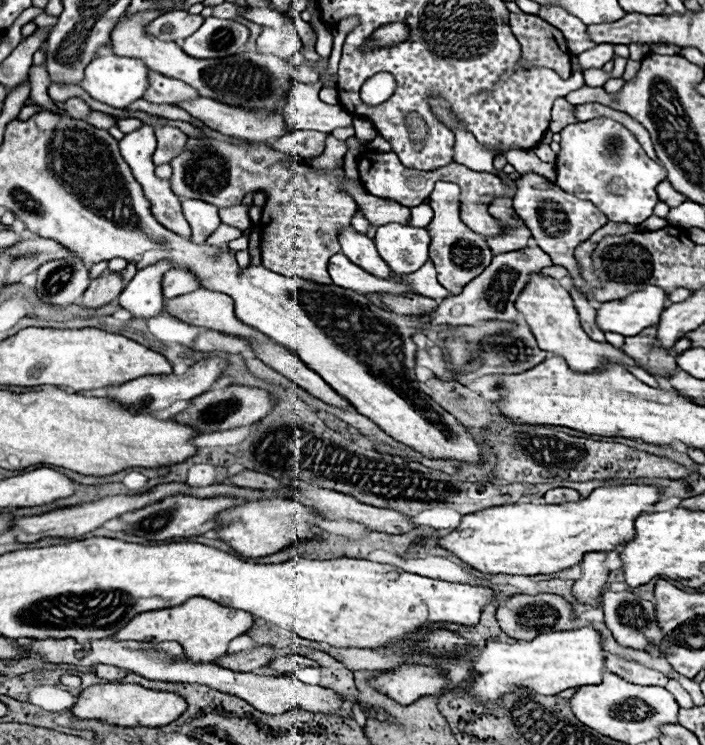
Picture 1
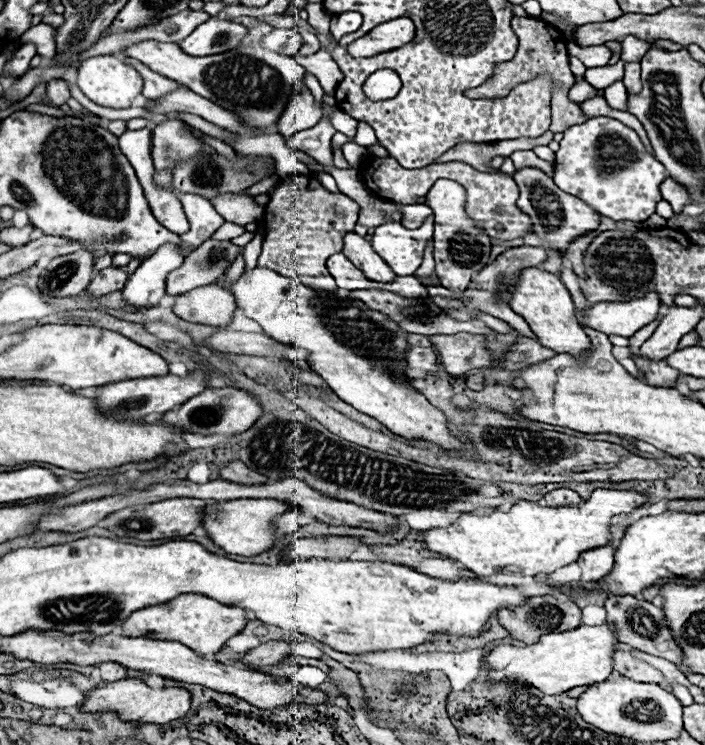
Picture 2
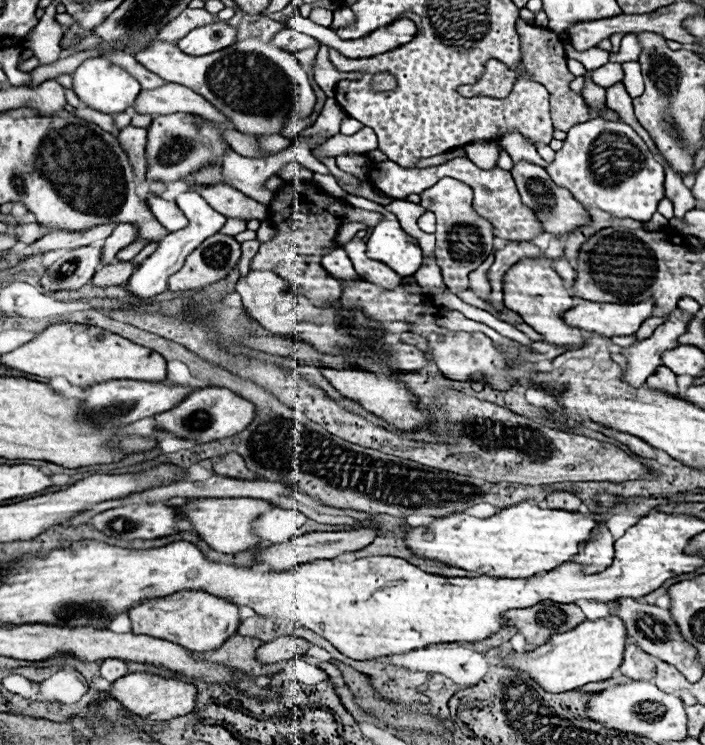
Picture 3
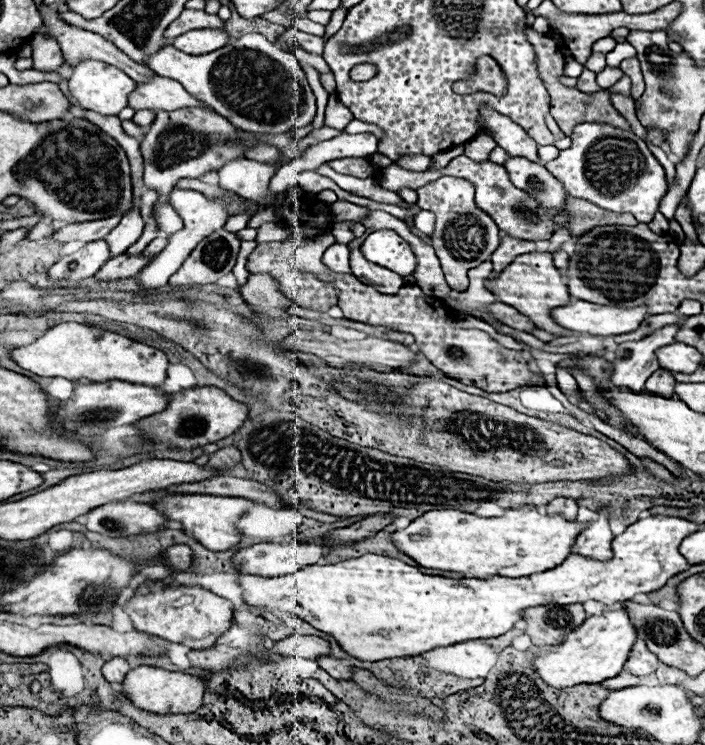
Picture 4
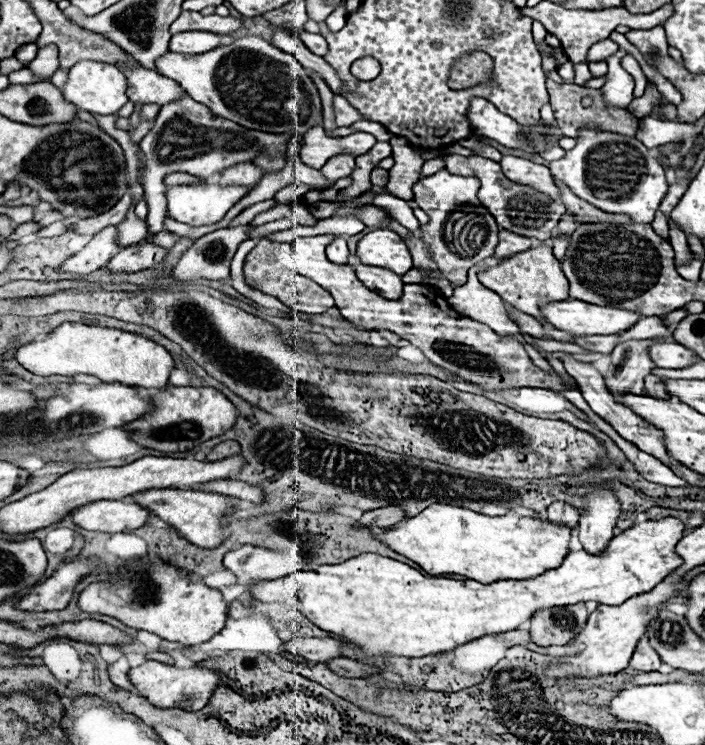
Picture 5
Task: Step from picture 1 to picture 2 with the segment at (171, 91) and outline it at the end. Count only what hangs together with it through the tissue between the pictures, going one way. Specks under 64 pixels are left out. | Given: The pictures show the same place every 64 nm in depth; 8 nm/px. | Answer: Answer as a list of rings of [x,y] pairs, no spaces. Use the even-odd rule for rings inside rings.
[[[124,56],[124,62],[126,62],[126,64],[130,64],[130,66],[132,66],[140,76],[142,76],[142,80],[144,80],[142,94],[144,94],[144,98],[164,96],[164,92],[170,92],[172,88],[182,86],[182,84],[178,84],[178,82],[174,82],[174,80],[168,80],[168,78],[164,78],[164,76],[160,76],[160,74],[152,72],[148,66],[140,64],[140,62],[138,62],[138,60],[134,60],[134,58]]]

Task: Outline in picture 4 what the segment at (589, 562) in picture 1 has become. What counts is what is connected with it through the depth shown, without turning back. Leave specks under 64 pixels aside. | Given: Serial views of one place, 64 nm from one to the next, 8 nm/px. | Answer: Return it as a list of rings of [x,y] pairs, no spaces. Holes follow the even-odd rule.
[[[608,508],[596,510],[598,518],[590,520],[588,526],[580,532],[576,538],[580,546],[580,554],[594,558],[594,560],[608,560],[612,558],[610,542],[614,540],[614,534],[610,532],[610,512]]]

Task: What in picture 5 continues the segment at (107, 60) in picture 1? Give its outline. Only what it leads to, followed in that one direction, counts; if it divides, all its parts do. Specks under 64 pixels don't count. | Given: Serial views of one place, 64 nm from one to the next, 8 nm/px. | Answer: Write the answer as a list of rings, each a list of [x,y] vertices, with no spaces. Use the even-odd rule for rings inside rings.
[[[80,60],[70,68],[62,94],[68,102],[72,102],[80,110],[86,110],[90,114],[108,116],[108,114],[116,114],[128,102],[126,86],[128,86],[126,76],[116,66],[104,64],[104,62],[94,62],[94,60]]]

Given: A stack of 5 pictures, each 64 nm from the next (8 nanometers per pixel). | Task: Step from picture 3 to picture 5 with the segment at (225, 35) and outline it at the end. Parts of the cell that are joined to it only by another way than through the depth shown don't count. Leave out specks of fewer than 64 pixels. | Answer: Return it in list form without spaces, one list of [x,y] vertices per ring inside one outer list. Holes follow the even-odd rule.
[[[190,30],[190,32],[178,32],[170,38],[170,52],[204,54],[204,52],[214,50],[218,44],[220,44],[220,34]]]

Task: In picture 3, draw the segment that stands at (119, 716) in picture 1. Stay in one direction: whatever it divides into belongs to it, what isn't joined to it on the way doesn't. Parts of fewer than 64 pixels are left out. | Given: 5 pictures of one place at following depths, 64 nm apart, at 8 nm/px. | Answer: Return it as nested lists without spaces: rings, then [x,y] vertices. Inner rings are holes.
[[[152,672],[126,674],[112,684],[108,696],[116,698],[130,712],[148,720],[168,720],[176,716],[186,716],[196,708],[196,686],[180,678],[166,678]]]

